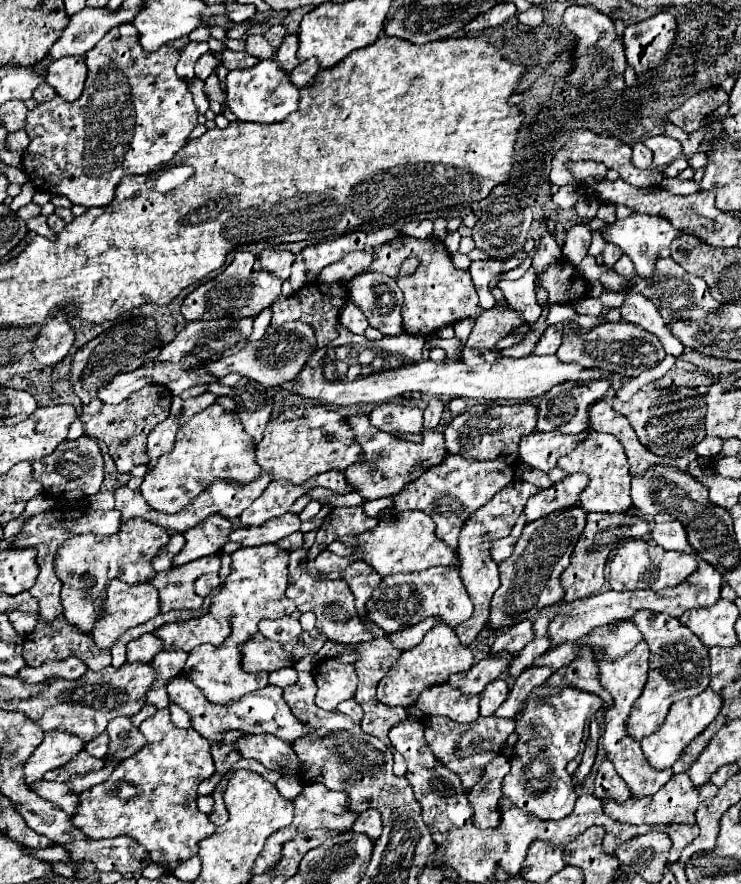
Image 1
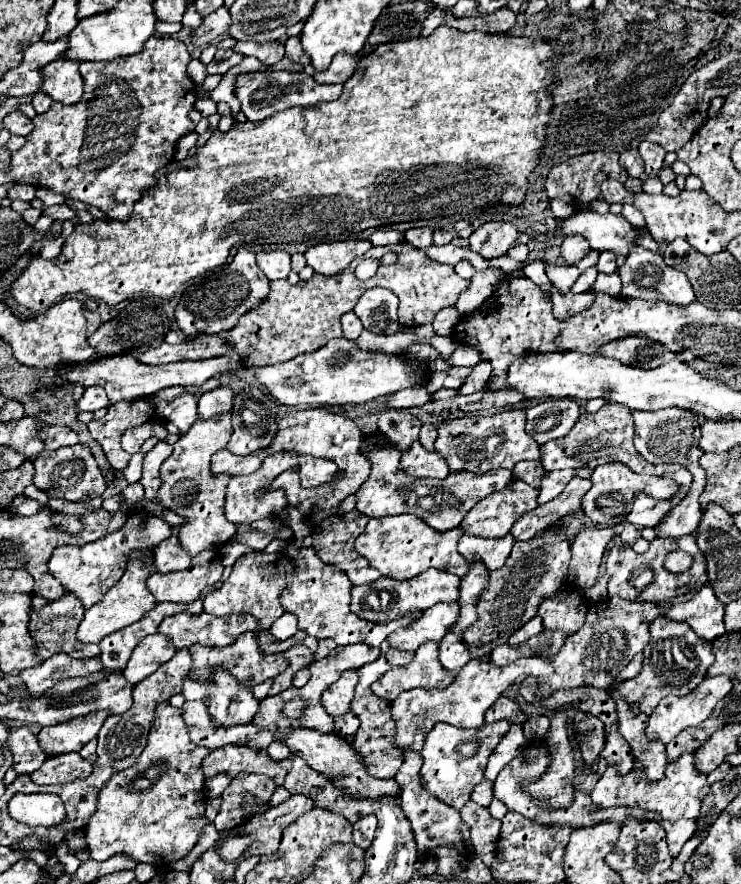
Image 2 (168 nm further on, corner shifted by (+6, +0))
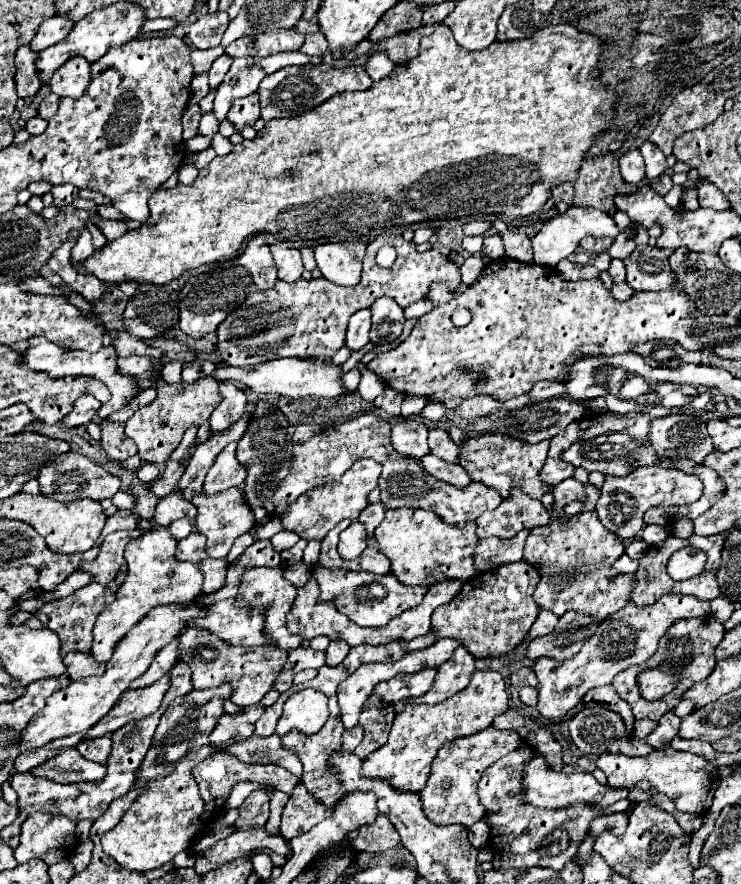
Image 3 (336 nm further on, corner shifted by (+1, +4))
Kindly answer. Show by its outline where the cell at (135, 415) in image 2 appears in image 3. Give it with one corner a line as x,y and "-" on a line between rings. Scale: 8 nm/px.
101,420
101,446
107,452
107,456
115,462
125,462
127,458
137,454
137,446
133,440
129,440
123,432
125,424

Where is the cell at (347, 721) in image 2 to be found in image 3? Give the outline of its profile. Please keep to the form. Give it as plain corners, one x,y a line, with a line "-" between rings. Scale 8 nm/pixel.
357,724
357,726
353,726
353,728
347,728
345,732
343,732
343,748
347,748
347,750
355,750
355,746
361,742
361,738
363,738
363,728

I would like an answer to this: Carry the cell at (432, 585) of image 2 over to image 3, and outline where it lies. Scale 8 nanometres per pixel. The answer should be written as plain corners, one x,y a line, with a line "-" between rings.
319,564
313,568
313,574
315,574
319,588
321,588
319,600
335,600
335,606
339,608
339,612
349,616
359,626
387,624
391,618
417,606
423,600
425,592
429,590
429,586
401,584
399,580
395,580
393,574
377,576
377,574
369,574
369,572
349,572
349,570
339,570
339,568
323,568

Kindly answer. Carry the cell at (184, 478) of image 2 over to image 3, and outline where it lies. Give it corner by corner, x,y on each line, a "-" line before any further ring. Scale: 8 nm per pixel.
237,486
229,488
229,490
223,490
223,492
217,492
213,496
207,496
205,492
199,492
199,494
195,494
191,498
191,504
195,504
195,508
197,508
195,526
197,526
197,532
207,538
207,550
205,552
211,558
225,558
227,552
231,550
235,538
249,532
253,528
253,524
255,524
253,512
245,504
243,492

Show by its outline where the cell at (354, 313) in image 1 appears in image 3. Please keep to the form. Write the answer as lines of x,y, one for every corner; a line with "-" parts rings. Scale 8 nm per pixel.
369,308
355,312
355,316
349,318
345,344
347,344
353,352
355,352
355,350
361,350
361,348
369,342
369,328
371,328
371,312
369,312

